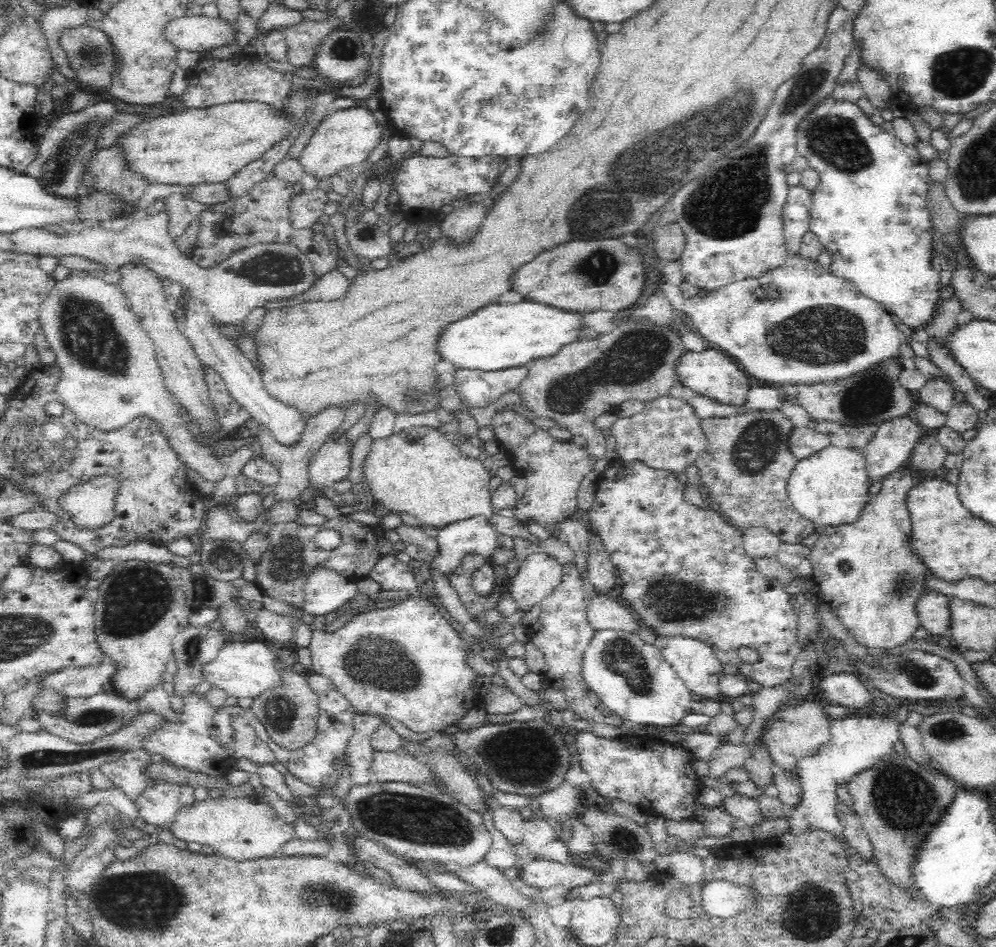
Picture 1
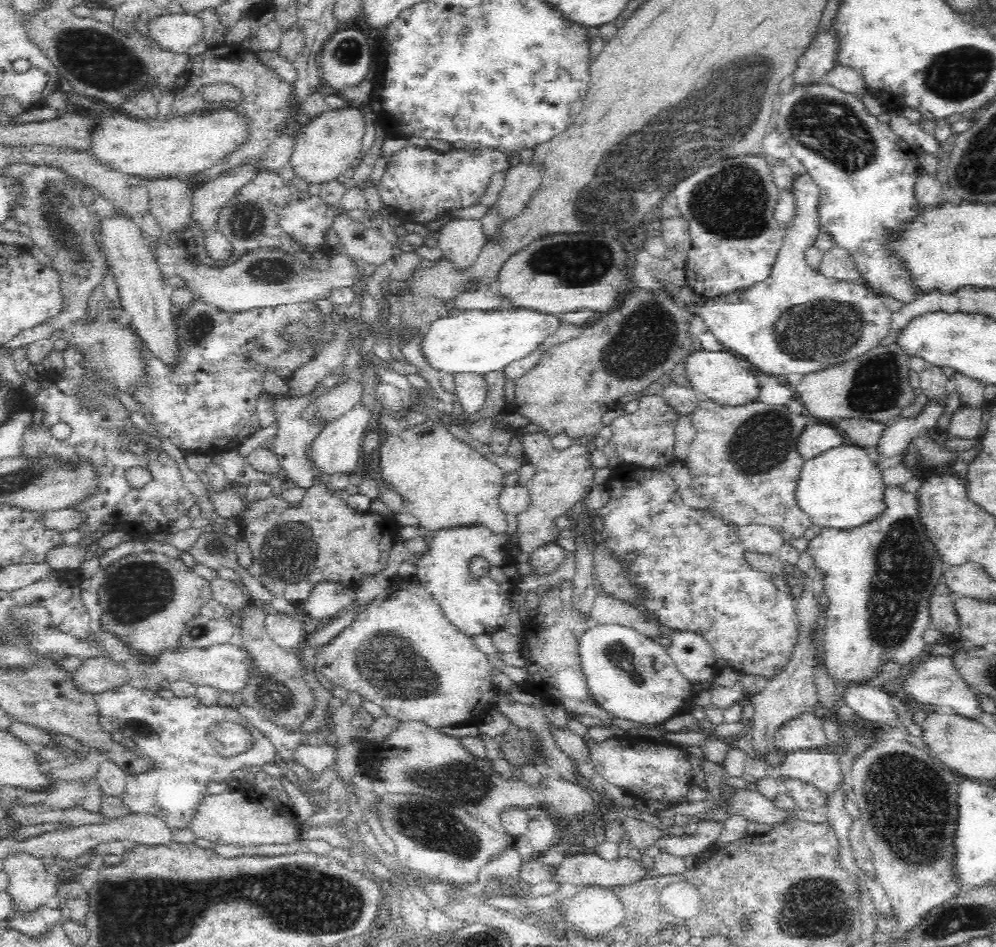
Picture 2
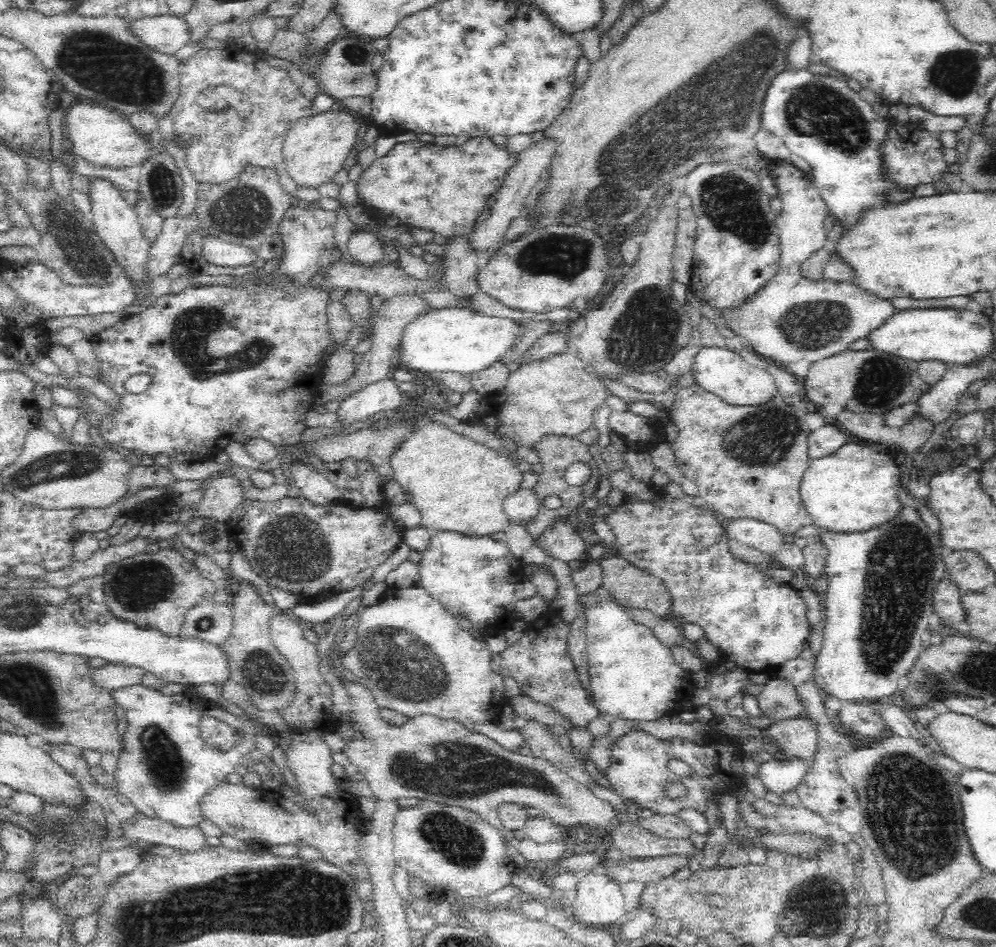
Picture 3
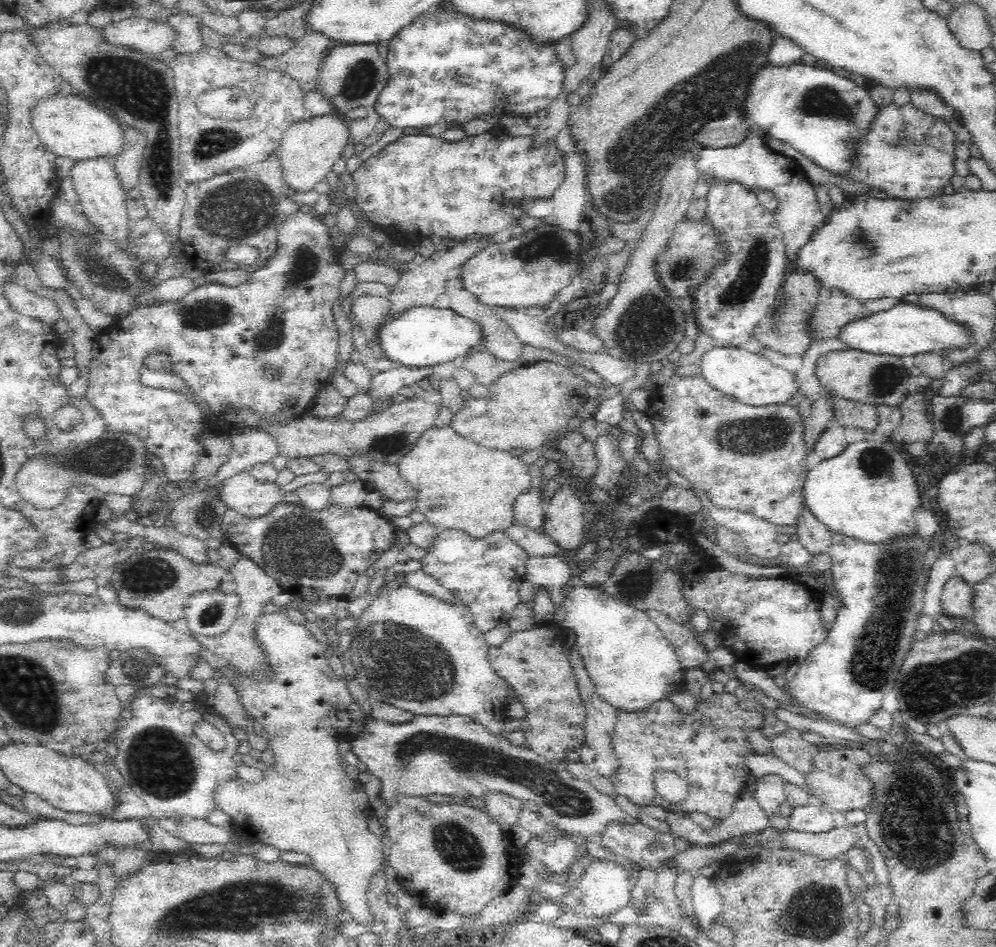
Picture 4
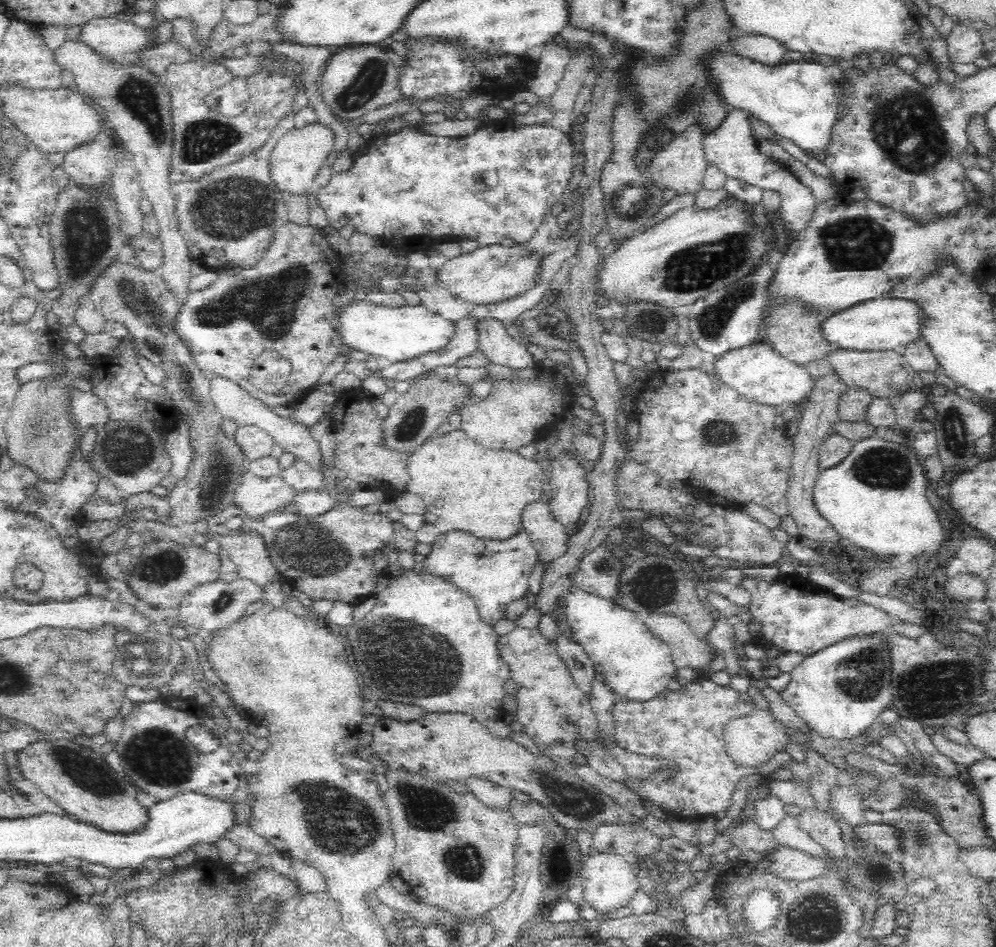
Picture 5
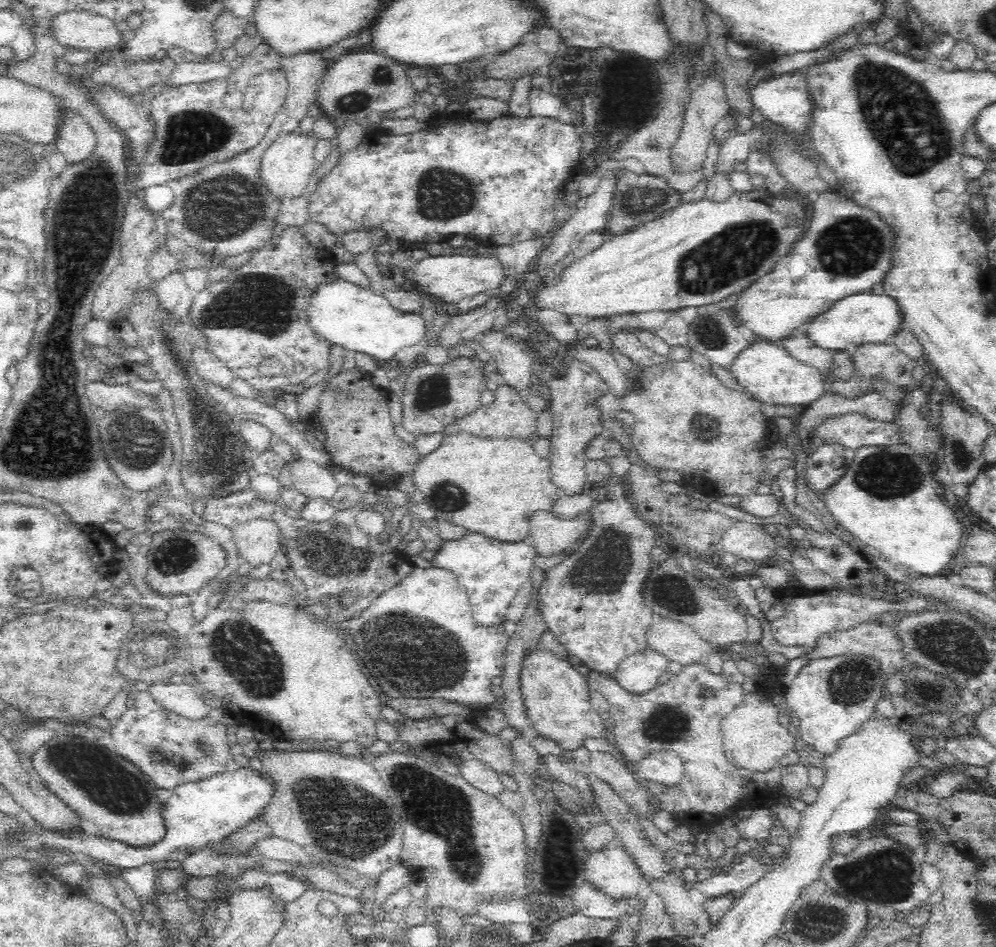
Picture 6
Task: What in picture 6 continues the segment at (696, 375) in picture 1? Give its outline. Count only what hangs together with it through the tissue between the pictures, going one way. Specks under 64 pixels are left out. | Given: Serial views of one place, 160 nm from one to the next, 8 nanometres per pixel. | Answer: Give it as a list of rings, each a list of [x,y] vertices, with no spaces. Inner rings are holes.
[[[752,340],[749,347],[738,354],[729,373],[751,398],[766,404],[808,406],[824,395],[827,388],[824,377],[817,368],[801,363],[784,346],[773,341]]]

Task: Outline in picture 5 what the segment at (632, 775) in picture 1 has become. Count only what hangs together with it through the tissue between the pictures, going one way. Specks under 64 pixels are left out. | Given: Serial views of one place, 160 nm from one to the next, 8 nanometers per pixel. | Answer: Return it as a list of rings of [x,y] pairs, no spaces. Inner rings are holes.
[[[706,670],[699,671],[689,683],[681,685],[678,690],[666,687],[660,694],[650,700],[642,702],[622,698],[616,700],[614,708],[612,708],[614,717],[616,717],[614,737],[616,737],[620,747],[642,755],[644,758],[664,757],[664,759],[672,759],[680,768],[679,774],[674,777],[672,775],[656,774],[650,780],[644,780],[642,784],[637,784],[635,780],[628,778],[626,786],[638,793],[640,798],[648,797],[650,801],[658,804],[658,808],[662,808],[665,812],[674,812],[674,814],[682,814],[682,816],[686,817],[695,814],[707,817],[715,812],[720,812],[720,810],[726,812],[731,804],[732,794],[734,794],[736,784],[740,782],[740,778],[752,776],[753,774],[761,775],[763,778],[767,774],[780,770],[780,768],[791,767],[793,763],[792,754],[788,754],[785,751],[776,754],[768,764],[764,764],[765,766],[755,767],[754,769],[738,767],[729,759],[725,751],[723,726],[738,715],[745,715],[750,712],[754,707],[756,707],[755,702],[747,692],[739,692],[729,687],[729,685],[720,686],[720,684],[714,683],[707,676]]]

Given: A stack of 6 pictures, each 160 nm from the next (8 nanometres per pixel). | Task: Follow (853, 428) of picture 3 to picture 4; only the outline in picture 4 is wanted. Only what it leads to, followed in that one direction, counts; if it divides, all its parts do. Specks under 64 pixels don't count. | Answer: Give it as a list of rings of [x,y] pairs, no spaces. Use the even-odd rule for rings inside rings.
[[[839,397],[835,399],[833,409],[837,426],[854,426],[869,431],[878,429],[877,407],[872,404]]]

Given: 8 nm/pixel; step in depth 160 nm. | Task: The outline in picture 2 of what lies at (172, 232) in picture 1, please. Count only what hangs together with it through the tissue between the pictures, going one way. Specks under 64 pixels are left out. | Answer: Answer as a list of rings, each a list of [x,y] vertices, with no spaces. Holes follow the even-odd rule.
[[[158,177],[145,183],[149,192],[150,212],[155,216],[163,234],[177,232],[189,219],[191,190],[178,177]]]

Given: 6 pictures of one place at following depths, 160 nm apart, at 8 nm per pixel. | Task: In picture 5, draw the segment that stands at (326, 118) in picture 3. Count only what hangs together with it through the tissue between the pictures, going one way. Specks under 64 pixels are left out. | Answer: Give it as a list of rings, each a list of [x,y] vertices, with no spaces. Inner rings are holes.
[[[316,122],[298,130],[294,127],[281,136],[272,150],[270,178],[284,195],[299,195],[308,189],[313,190],[316,174],[325,164],[328,155],[334,150],[334,136],[327,126]]]

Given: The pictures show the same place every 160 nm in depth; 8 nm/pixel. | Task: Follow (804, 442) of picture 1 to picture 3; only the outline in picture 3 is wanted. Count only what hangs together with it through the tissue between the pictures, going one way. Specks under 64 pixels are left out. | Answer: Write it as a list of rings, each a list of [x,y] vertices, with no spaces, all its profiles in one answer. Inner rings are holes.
[[[826,423],[824,426],[811,431],[808,436],[808,454],[811,461],[834,454],[848,442],[848,436],[836,425]]]

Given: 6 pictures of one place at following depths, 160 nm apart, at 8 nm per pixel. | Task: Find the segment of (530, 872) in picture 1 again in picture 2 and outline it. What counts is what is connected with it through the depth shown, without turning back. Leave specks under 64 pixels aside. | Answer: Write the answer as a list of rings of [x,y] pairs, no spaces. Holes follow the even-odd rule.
[[[582,854],[564,860],[558,868],[560,880],[570,884],[598,884],[602,887],[636,884],[648,876],[648,868],[629,857],[606,860],[595,854]]]

